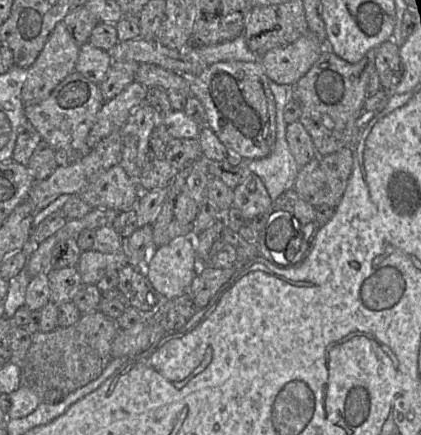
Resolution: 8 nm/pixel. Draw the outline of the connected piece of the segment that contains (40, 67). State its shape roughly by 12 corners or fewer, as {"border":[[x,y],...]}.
{"border":[[56,24],[21,90],[34,105],[75,71],[79,44]]}

